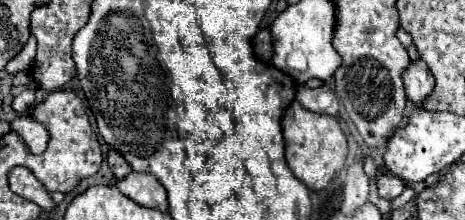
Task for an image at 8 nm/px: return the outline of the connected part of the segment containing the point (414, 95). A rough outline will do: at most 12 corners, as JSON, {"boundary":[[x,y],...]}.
{"boundary":[[422,59],[404,73],[408,101],[424,107],[434,77]]}

